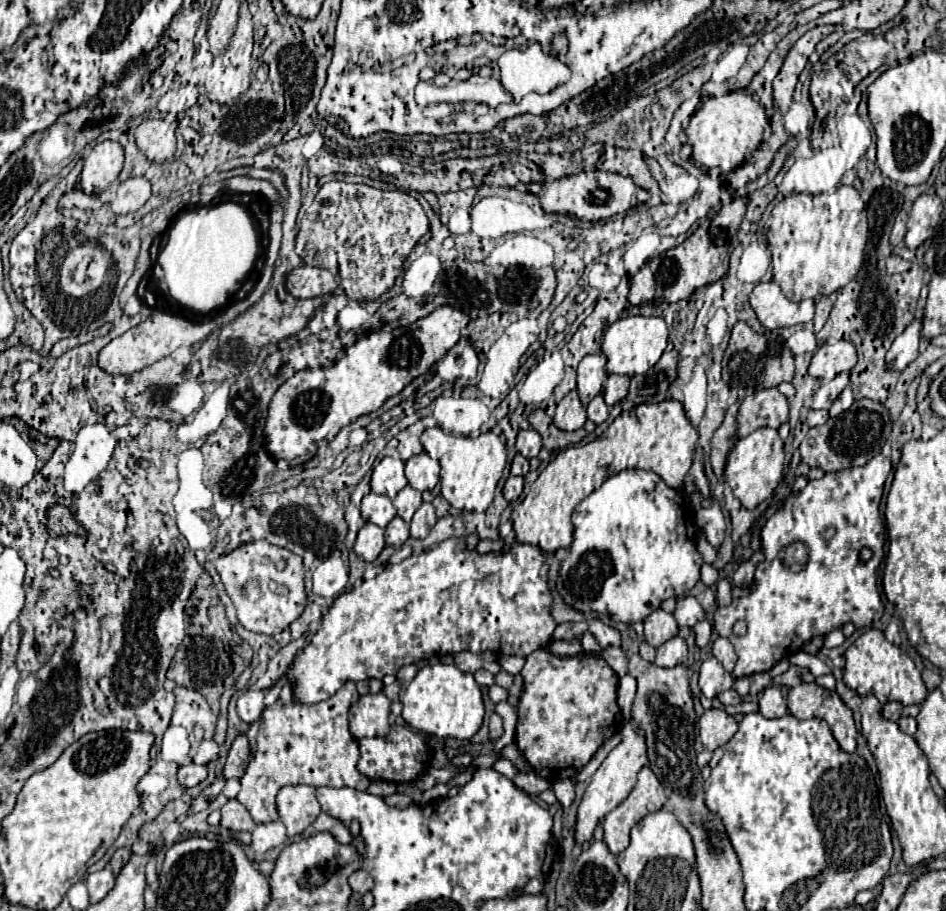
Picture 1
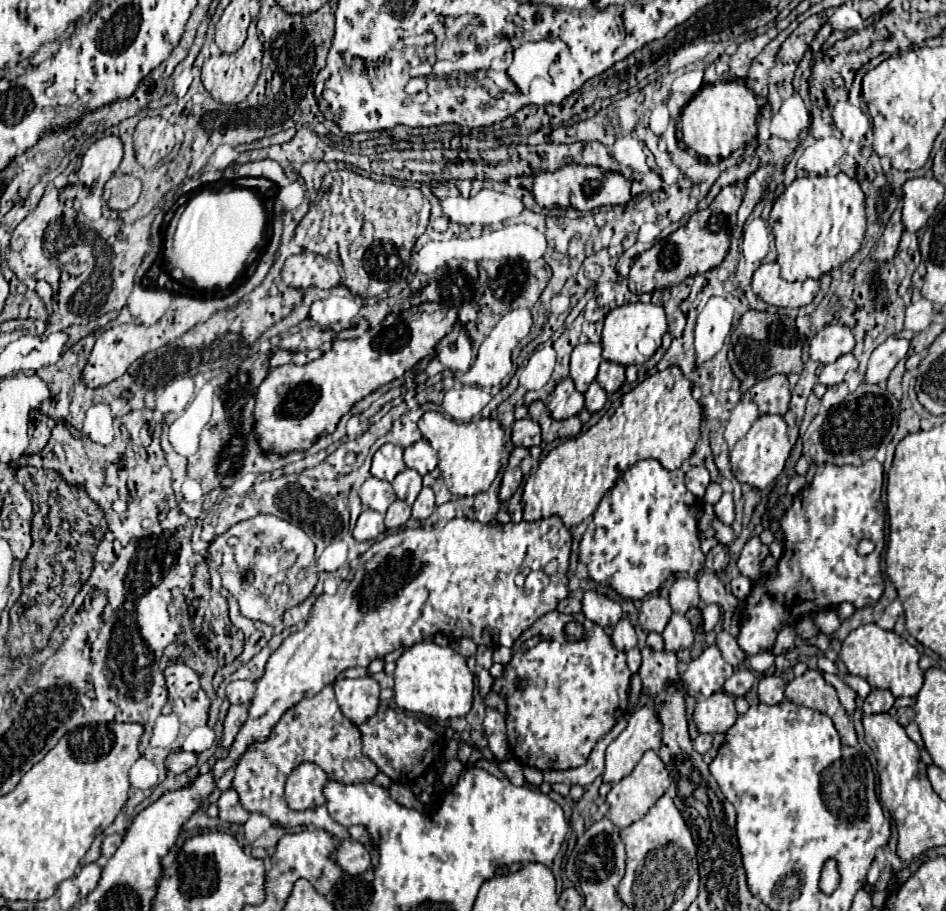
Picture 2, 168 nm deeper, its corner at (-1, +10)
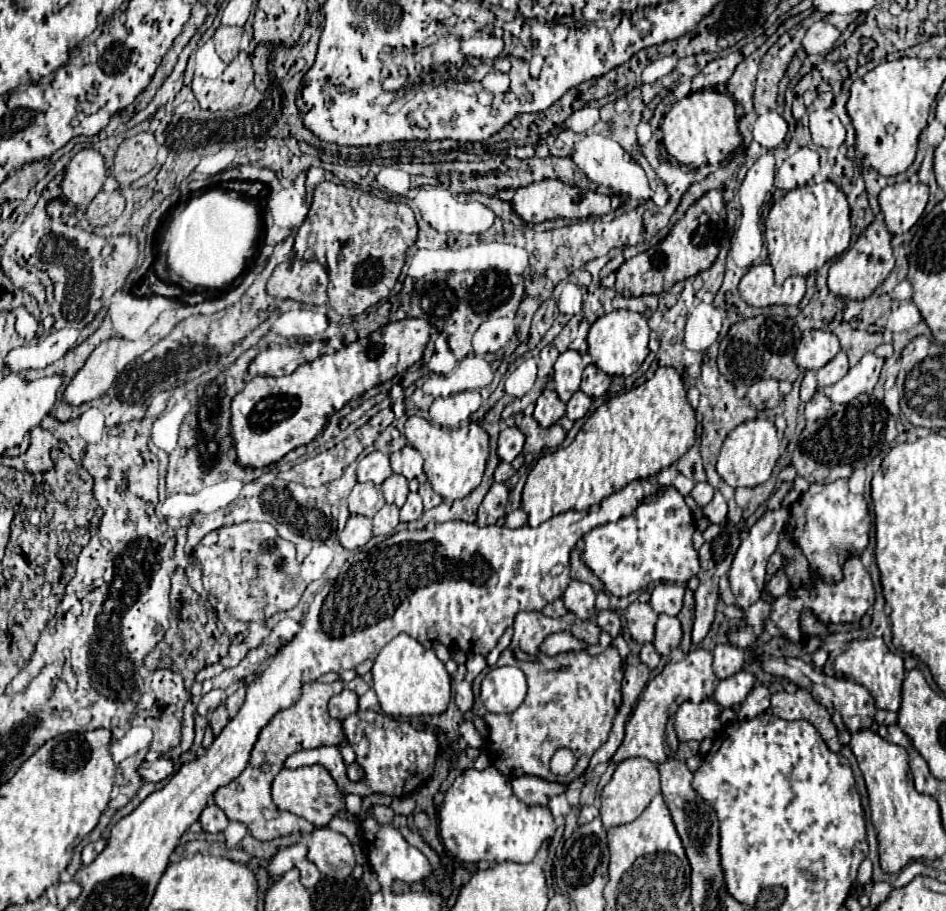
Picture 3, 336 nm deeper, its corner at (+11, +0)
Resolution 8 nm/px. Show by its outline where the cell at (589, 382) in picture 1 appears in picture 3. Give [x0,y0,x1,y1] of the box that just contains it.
[554,350,584,402]

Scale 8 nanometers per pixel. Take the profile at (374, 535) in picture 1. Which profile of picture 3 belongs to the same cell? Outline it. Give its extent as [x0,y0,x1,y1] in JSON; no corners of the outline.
[340,514,372,550]

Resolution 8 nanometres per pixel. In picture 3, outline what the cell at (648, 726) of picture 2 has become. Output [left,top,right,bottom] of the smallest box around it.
[612,648,718,764]

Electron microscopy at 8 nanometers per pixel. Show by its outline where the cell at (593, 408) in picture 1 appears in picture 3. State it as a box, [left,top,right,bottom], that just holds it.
[566,390,592,420]

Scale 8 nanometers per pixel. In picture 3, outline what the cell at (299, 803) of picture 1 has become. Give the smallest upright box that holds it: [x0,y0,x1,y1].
[272,766,344,826]

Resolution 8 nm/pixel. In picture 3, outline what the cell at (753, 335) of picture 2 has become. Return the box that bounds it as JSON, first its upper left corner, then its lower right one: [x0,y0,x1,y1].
[718,316,800,386]

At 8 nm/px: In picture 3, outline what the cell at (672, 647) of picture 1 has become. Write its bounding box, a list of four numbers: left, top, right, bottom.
[654,614,682,656]

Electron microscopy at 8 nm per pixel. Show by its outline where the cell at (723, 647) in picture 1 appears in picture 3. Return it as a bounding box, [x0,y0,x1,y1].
[712,644,746,680]

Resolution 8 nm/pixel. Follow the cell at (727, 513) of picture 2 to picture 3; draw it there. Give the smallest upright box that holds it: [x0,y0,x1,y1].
[702,492,726,526]

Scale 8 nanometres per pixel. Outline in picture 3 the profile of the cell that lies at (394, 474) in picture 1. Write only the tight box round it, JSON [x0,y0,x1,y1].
[358,452,392,486]

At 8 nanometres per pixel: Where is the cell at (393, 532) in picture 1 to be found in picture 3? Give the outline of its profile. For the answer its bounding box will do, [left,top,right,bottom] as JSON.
[374,504,400,536]

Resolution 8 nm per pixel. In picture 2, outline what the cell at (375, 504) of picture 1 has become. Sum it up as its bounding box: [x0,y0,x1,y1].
[360,476,396,514]

